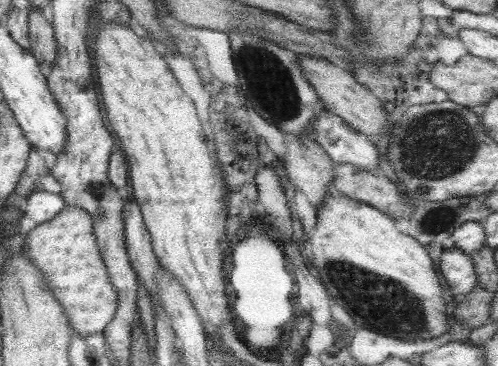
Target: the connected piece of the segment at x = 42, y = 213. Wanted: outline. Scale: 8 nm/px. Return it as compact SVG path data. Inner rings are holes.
M36 189L21 205L22 216L18 219L21 232L26 232L37 224L49 221L63 209L64 201L59 194Z

